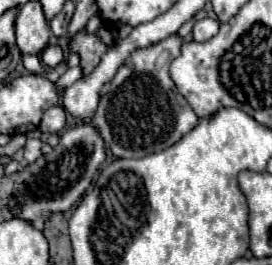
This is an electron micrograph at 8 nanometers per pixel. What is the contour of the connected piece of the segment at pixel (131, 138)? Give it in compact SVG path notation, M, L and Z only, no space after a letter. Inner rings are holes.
M171 34L165 42L137 48L113 76L111 88L101 98L95 112L95 126L117 158L143 158L161 152L179 142L199 124L197 114L169 78L169 64L181 54L181 44L183 38Z

